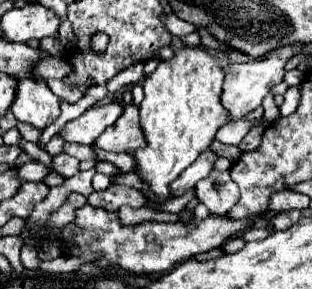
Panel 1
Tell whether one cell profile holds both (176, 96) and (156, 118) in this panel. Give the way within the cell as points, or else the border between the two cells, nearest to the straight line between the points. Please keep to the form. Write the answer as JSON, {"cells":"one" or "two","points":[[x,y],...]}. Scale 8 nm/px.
{"cells":"one","points":[[167,108]]}

